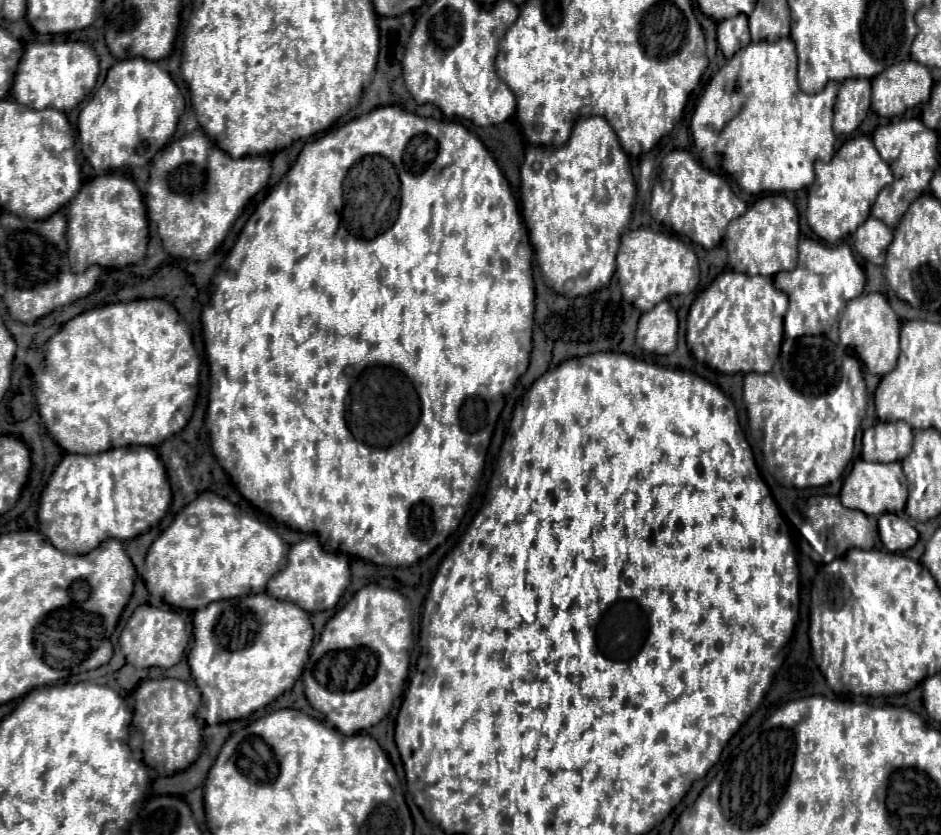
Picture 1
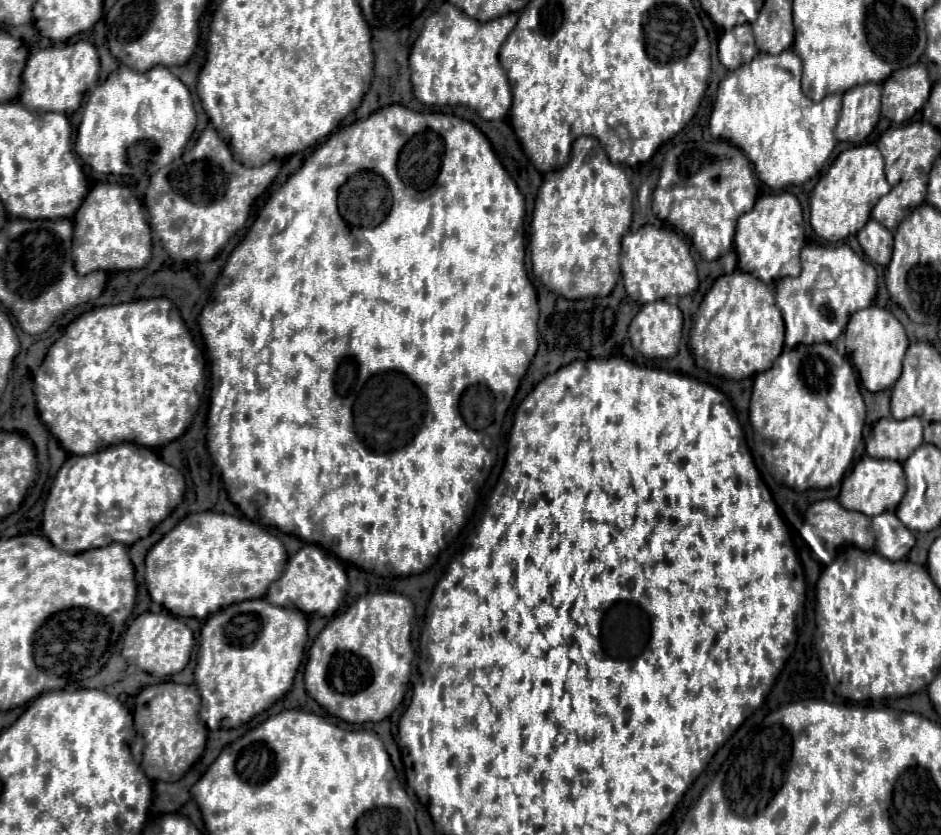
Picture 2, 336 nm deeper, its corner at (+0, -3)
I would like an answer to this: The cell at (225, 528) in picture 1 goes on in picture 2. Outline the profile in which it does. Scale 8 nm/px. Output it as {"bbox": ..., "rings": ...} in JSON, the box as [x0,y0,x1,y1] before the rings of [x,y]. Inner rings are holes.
{"bbox":[146,511,286,619],"rings":[[[202,511],[184,517],[170,533],[166,533],[146,555],[146,585],[154,603],[166,607],[178,617],[206,619],[222,607],[248,599],[264,597],[270,583],[274,583],[286,567],[286,549],[274,535],[244,517],[228,513]]]}

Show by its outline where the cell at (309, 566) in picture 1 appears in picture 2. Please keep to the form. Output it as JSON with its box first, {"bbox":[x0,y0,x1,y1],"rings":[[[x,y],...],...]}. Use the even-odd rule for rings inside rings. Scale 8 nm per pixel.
{"bbox":[266,545,348,617],"rings":[[[304,545],[298,553],[294,553],[288,559],[282,577],[270,585],[266,599],[268,603],[278,607],[292,607],[308,615],[318,613],[330,617],[336,613],[340,601],[346,595],[346,589],[348,589],[348,577],[344,563],[334,555],[330,555],[326,549],[322,549],[320,545]]]}

